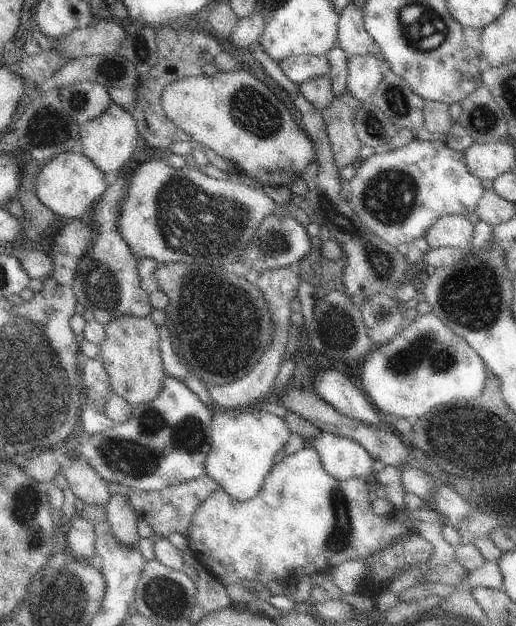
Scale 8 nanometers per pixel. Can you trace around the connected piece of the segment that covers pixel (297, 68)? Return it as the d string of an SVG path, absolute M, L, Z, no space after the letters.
M300 55L288 57L279 63L286 77L294 84L302 86L305 82L330 75L330 61L327 56Z

